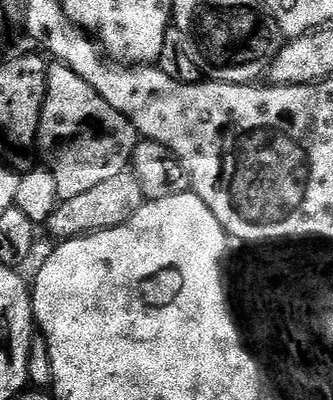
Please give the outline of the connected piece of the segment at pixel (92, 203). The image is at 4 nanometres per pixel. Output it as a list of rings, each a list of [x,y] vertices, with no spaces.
[[[131,170],[111,177],[83,194],[77,194],[69,200],[61,200],[56,212],[50,214],[46,231],[52,236],[57,236],[57,241],[72,240],[76,236],[89,236],[92,232],[110,230],[114,226],[122,226],[146,202],[141,183]]]

